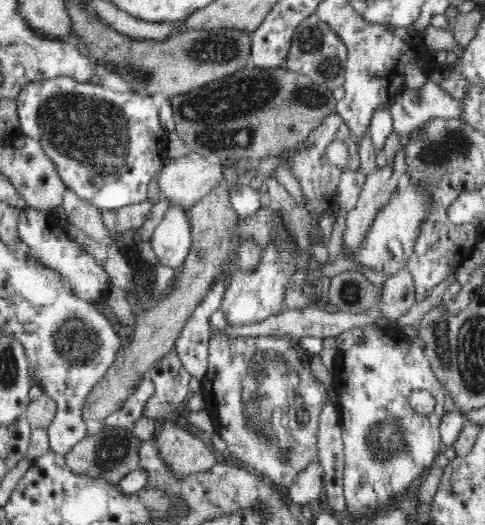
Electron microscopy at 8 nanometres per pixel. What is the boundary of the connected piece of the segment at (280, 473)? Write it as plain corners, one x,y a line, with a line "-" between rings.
211,330
208,355
208,370
204,377
204,388
201,391
203,403
206,411
213,420
213,425
217,428
216,433
225,440
227,453
239,459
241,463
247,463
255,468
255,471
268,475
273,483
289,487
295,476
305,469
309,463
318,459
318,429
320,413
328,397
325,386
311,371
306,370
310,358
313,355
305,351
299,341
292,341
287,338
277,338
275,336
231,336
225,334
223,330

